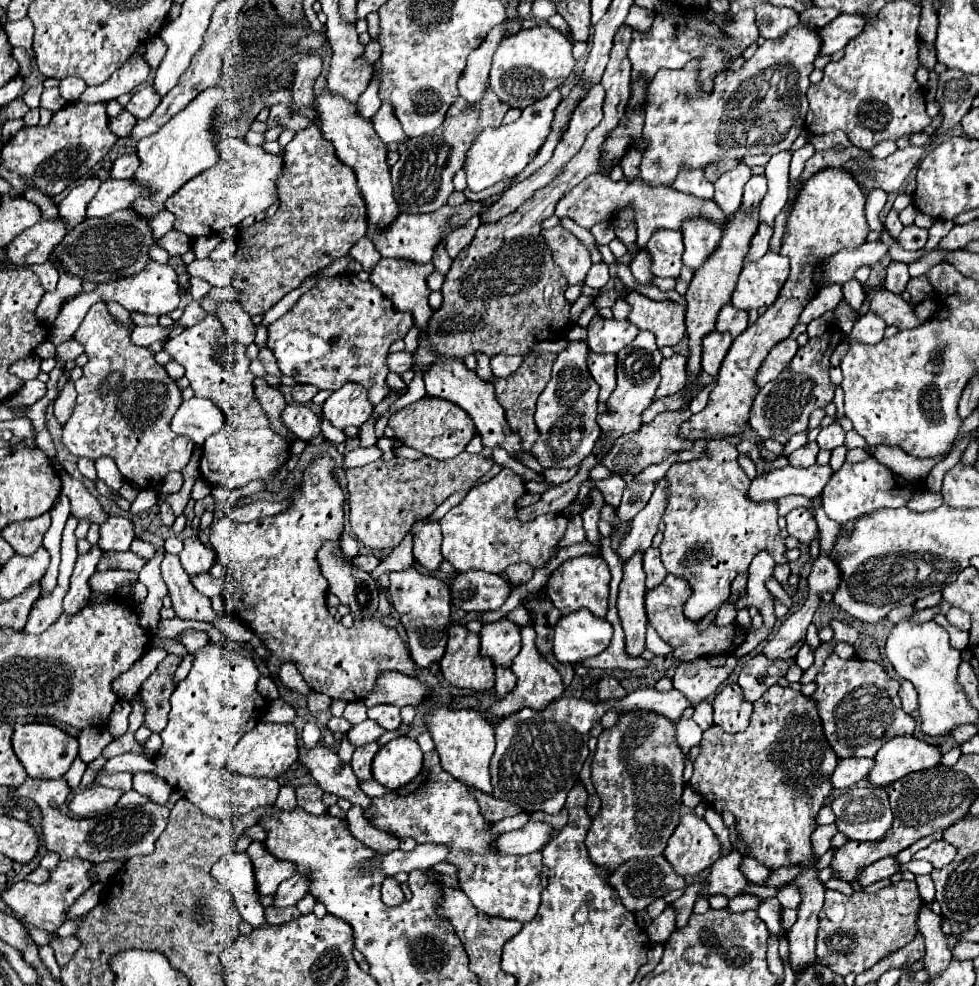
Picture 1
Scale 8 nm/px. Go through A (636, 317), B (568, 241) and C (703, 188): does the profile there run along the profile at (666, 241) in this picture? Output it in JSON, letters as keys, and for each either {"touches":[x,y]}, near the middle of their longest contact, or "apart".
{"A":"apart","B":"apart","C":"apart"}

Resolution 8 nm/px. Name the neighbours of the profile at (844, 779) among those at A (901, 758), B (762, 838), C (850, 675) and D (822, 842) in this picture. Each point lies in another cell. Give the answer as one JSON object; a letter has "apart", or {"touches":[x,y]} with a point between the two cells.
{"A":{"touches":[870,768]},"B":{"touches":[830,775]},"C":{"touches":[856,757]},"D":"apart"}

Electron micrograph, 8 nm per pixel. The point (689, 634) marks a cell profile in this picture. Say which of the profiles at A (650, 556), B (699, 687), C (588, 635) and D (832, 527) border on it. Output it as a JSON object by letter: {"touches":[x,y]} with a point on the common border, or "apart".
{"A":{"touches":[659,583]},"B":{"touches":[695,659]},"C":"apart","D":"apart"}

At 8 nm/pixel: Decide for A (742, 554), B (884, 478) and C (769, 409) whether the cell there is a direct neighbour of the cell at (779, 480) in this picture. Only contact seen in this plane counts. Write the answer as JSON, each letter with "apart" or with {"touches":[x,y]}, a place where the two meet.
{"A":{"touches":[751,499]},"B":{"touches":[826,482]},"C":"apart"}

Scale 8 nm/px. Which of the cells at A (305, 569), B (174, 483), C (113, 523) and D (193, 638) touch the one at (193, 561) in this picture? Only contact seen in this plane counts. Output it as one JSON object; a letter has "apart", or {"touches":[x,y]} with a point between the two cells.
{"A":{"touches":[214,551]},"B":"apart","C":"apart","D":"apart"}

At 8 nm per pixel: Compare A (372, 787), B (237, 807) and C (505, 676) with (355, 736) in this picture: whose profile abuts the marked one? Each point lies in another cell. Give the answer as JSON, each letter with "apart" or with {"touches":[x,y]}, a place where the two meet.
{"A":"apart","B":"apart","C":"apart"}

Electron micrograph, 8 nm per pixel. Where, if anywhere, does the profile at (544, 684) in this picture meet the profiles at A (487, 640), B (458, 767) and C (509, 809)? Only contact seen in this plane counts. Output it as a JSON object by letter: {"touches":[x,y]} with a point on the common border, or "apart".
{"A":{"touches":[520,646]},"B":{"touches":[485,719]},"C":"apart"}

